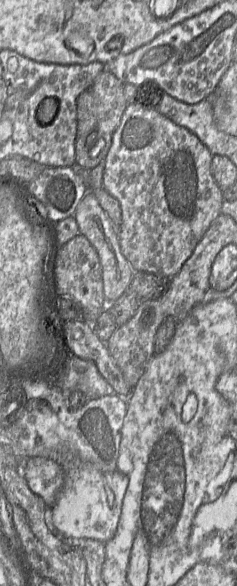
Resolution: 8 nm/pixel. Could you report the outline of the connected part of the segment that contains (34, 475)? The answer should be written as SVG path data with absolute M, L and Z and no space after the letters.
M30 457L23 462L23 475L31 491L52 506L64 484L64 471L54 460Z

